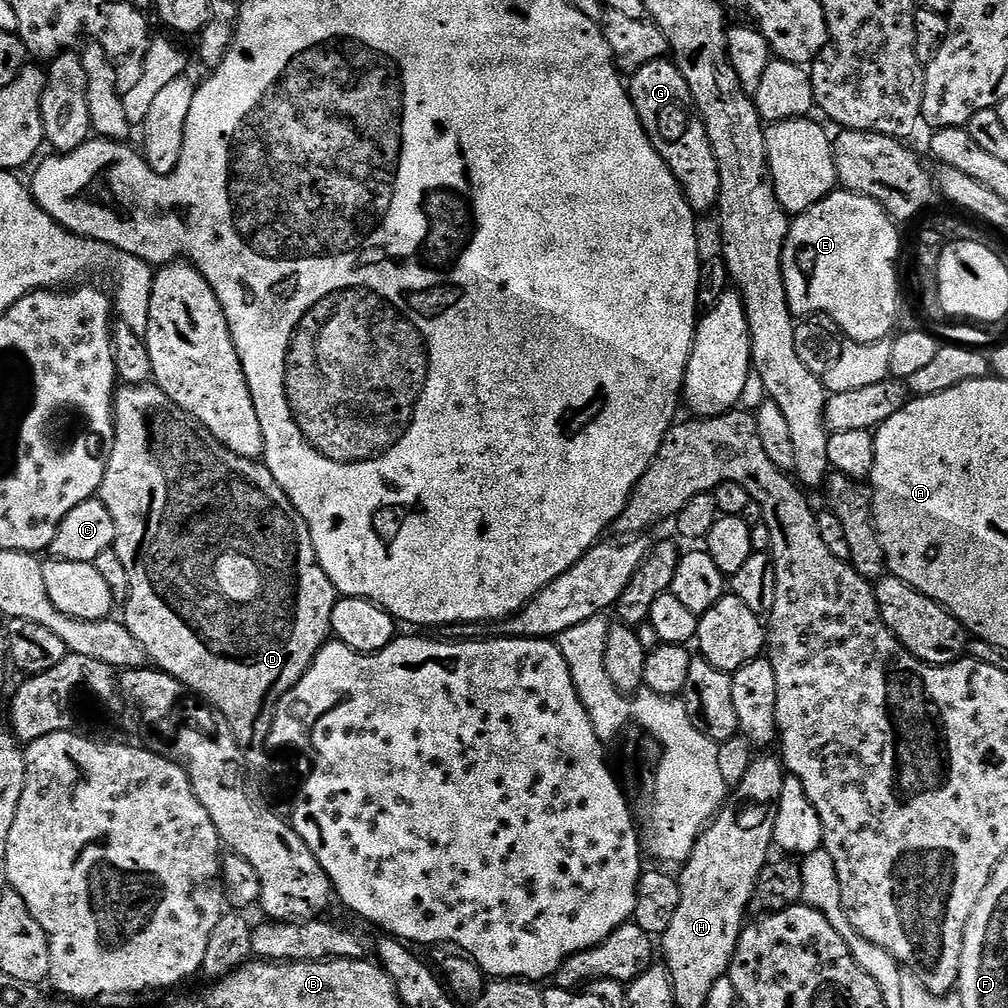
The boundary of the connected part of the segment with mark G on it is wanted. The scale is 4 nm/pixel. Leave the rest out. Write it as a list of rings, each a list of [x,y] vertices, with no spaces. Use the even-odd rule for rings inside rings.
[[[668,58],[646,62],[646,66],[631,73],[626,87],[640,125],[646,130],[654,150],[658,150],[658,154],[674,174],[688,205],[697,214],[708,212],[711,208],[713,211],[720,199],[718,162],[714,158],[706,126],[700,120],[700,113],[696,111],[696,104],[692,101],[690,86],[686,86],[686,78],[682,78],[676,63]]]

